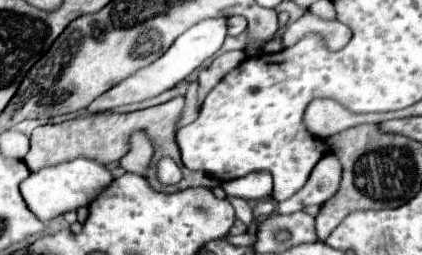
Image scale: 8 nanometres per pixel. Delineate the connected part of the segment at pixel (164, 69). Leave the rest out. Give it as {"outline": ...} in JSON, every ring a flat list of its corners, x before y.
{"outline":[[226,16,206,18,206,20,198,22,196,26,188,28,182,36,178,36,178,40,176,40,156,62,152,62,150,66,142,68,140,72,136,72,136,74,130,76,128,80,116,84,114,88,110,88,110,90,104,92,102,96,98,96,98,98,88,106,88,112,112,110,112,108,118,108,118,106,124,106,124,104,132,104,132,102,140,102,140,100,158,96,160,92,174,88,178,82,186,80,196,68,200,68,208,58,212,58,212,56,220,50,222,42,224,42,224,38,226,38,226,32,228,32,228,18,226,18]]}

